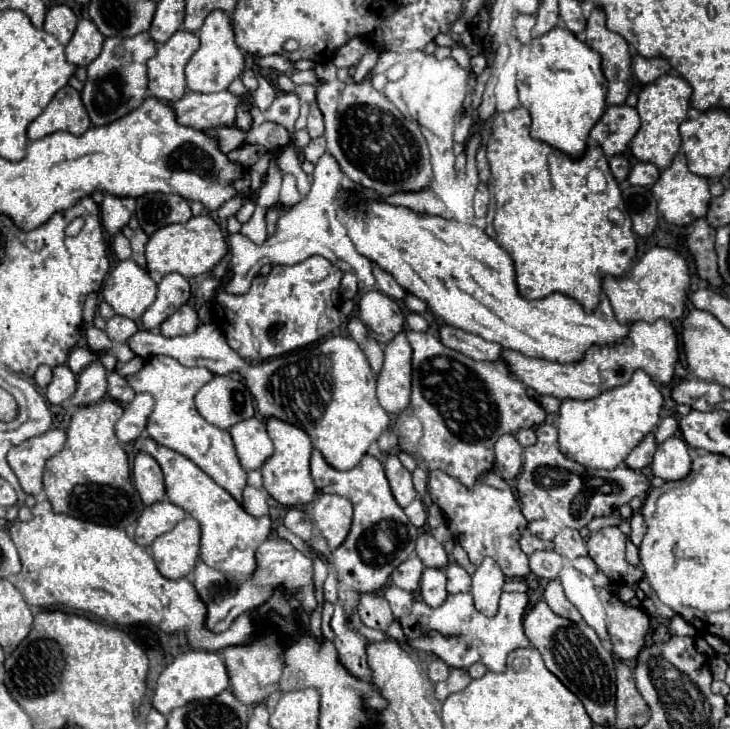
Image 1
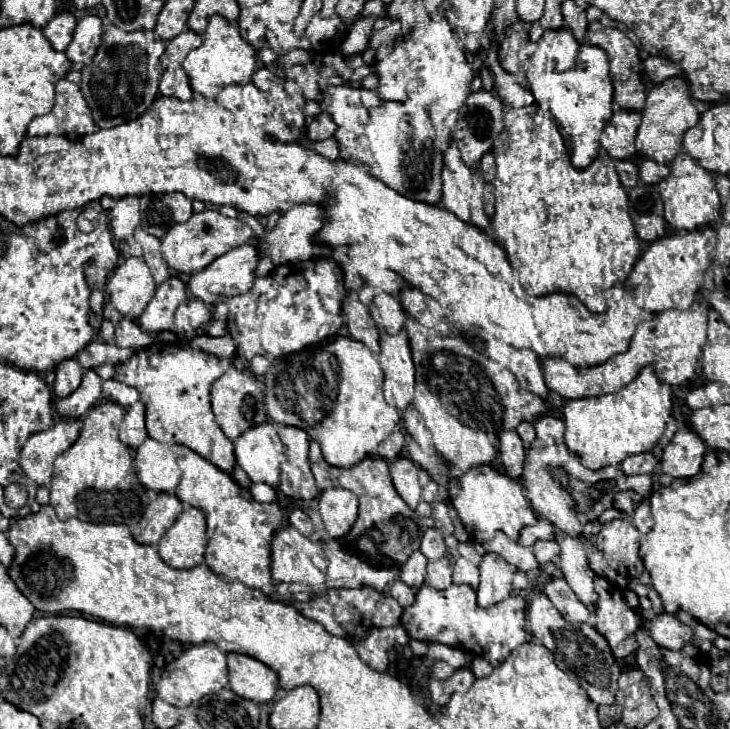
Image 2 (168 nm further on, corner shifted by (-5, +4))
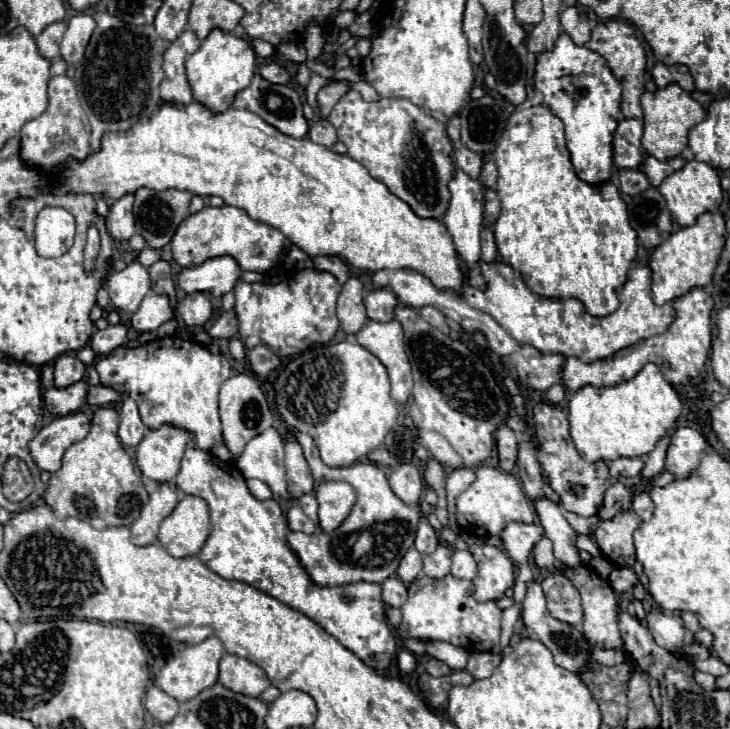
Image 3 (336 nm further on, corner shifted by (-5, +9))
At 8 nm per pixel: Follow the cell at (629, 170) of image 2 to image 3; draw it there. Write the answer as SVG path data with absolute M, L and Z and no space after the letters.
M619 169L617 181L619 181L621 191L627 193L627 195L631 195L631 197L647 191L647 187L649 187L647 177L639 169Z

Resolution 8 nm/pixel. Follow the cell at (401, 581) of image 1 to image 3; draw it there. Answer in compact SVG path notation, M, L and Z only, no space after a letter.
M409 549L409 551L405 553L405 557L401 559L401 563L399 563L397 577L399 577L405 585L409 585L409 583L421 573L421 567L423 567L423 563L421 563L421 553L415 551L415 549Z

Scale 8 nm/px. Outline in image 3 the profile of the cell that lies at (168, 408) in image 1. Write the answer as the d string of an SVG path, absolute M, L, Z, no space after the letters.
M163 337L137 349L123 345L105 359L99 359L95 369L103 387L135 399L139 415L149 429L155 429L163 423L187 429L193 433L195 445L203 451L223 443L217 399L219 387L231 377L229 361L223 355L213 355L205 345L193 341Z

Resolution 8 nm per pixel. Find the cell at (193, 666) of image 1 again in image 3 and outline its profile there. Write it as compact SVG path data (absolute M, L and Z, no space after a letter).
M209 637L199 645L189 645L177 657L167 661L167 665L155 677L155 683L167 695L175 697L179 703L185 703L185 701L193 699L195 695L199 695L203 689L213 687L217 683L217 669L219 669L221 657L223 657L223 643L217 637Z

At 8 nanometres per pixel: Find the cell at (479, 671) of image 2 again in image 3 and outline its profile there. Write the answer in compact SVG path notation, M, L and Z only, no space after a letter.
M471 653L465 671L473 675L473 679L487 679L487 675L491 675L491 671L499 665L499 661L501 657L491 653Z

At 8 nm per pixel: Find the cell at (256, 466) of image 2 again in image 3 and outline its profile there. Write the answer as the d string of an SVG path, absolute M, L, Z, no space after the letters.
M273 427L247 443L245 451L237 459L237 467L245 479L259 479L267 483L277 497L291 497L285 483L283 439Z

